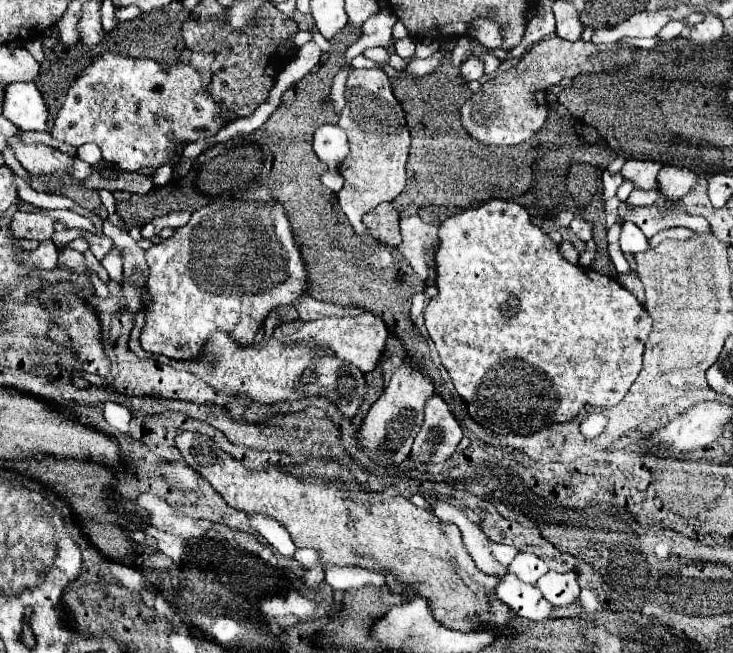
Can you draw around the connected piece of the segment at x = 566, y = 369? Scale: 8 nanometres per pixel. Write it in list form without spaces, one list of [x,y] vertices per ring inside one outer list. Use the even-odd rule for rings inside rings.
[[[488,200],[480,204],[478,208],[466,208],[458,214],[448,216],[438,226],[438,250],[436,250],[436,288],[438,296],[432,298],[424,310],[426,330],[440,354],[440,360],[444,368],[448,370],[456,392],[466,402],[468,414],[474,422],[478,422],[482,428],[486,428],[492,434],[506,436],[506,434],[532,434],[538,430],[548,428],[556,422],[570,422],[576,416],[580,416],[584,410],[590,408],[612,408],[618,402],[622,402],[624,394],[636,380],[640,368],[642,368],[642,350],[644,342],[652,330],[652,320],[644,306],[636,300],[634,294],[630,294],[626,288],[622,288],[614,278],[608,278],[604,274],[598,274],[590,268],[578,268],[570,262],[566,262],[556,242],[542,232],[538,226],[532,224],[528,212],[510,200]]]

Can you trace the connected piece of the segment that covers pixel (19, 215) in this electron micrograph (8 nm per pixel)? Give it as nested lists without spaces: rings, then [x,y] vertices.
[[[14,212],[10,220],[10,234],[14,238],[26,238],[26,240],[38,240],[44,242],[54,232],[54,218],[44,214],[32,214],[32,212]]]

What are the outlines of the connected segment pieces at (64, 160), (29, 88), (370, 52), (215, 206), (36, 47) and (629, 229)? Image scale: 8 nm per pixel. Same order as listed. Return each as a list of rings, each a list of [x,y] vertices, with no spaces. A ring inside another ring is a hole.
[[[20,130],[8,138],[8,146],[14,150],[16,160],[30,174],[64,174],[72,164],[72,156],[62,154],[46,144],[24,144]]]
[[[12,82],[4,88],[4,116],[22,130],[46,130],[48,106],[34,82]]]
[[[368,48],[368,50],[364,52],[364,56],[370,58],[370,60],[374,60],[374,62],[378,62],[378,64],[382,64],[384,68],[390,68],[390,66],[388,66],[390,54],[388,54],[384,48]]]
[[[256,188],[248,196],[228,202],[214,200],[196,210],[186,226],[176,228],[170,238],[146,250],[146,264],[148,276],[144,286],[150,292],[150,302],[142,308],[144,328],[140,332],[140,344],[150,354],[164,354],[174,360],[212,360],[206,344],[218,330],[232,336],[236,344],[250,346],[272,310],[280,306],[296,308],[308,290],[306,262],[296,246],[286,210],[272,196],[270,188]]]
[[[38,38],[31,39],[26,42],[25,49],[27,49],[30,54],[39,62],[42,63],[45,58],[42,43]]]
[[[624,222],[620,246],[622,246],[622,252],[626,252],[626,254],[646,252],[648,250],[648,238],[642,234],[642,230],[634,222]]]

